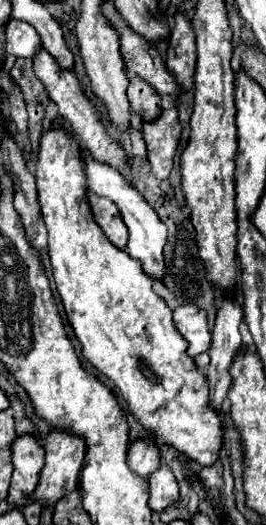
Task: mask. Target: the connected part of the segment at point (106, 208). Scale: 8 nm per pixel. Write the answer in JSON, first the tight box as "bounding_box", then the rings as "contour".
{"bounding_box":[87,193,127,249],"contour":[[[89,193],[87,201],[89,201],[91,213],[93,213],[97,225],[103,229],[103,233],[107,235],[107,239],[115,247],[125,249],[127,247],[127,229],[125,229],[125,223],[121,219],[115,203],[109,201],[109,199],[105,199],[105,197],[99,197],[95,193]]]}

